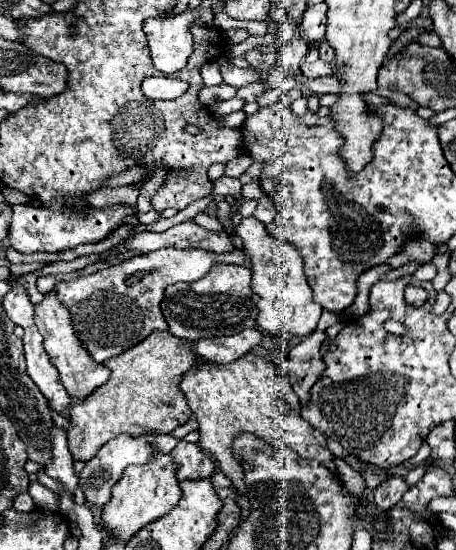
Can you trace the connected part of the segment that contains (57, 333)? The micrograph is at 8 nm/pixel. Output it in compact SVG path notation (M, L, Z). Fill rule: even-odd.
M50 290L44 294L44 300L40 304L34 306L34 320L38 330L44 336L44 350L50 358L50 362L54 364L54 368L60 374L60 382L66 388L66 392L76 398L76 400L84 400L88 398L96 388L104 386L110 378L110 370L98 362L92 360L92 356L88 354L88 350L82 346L78 332L72 326L72 318L70 318L70 310L66 306L62 306L56 298L56 290Z

